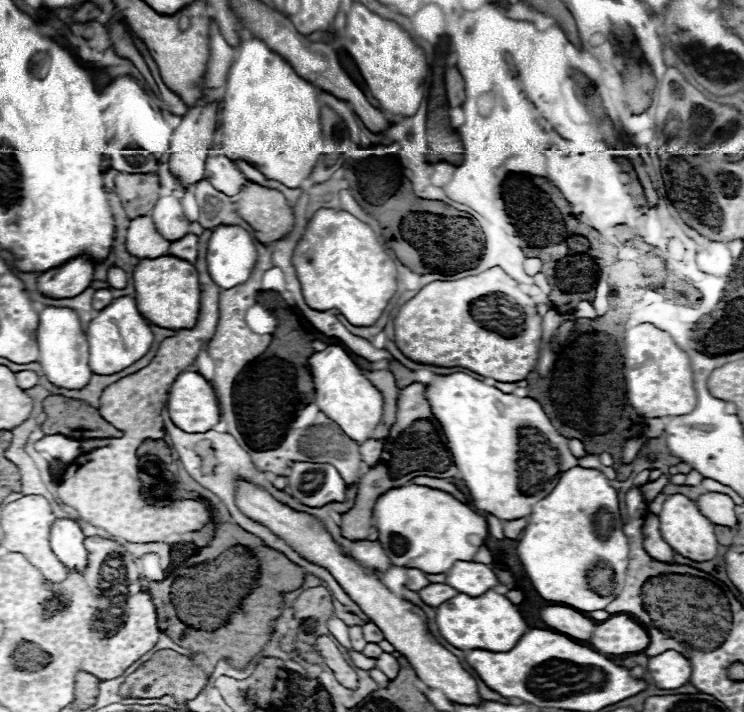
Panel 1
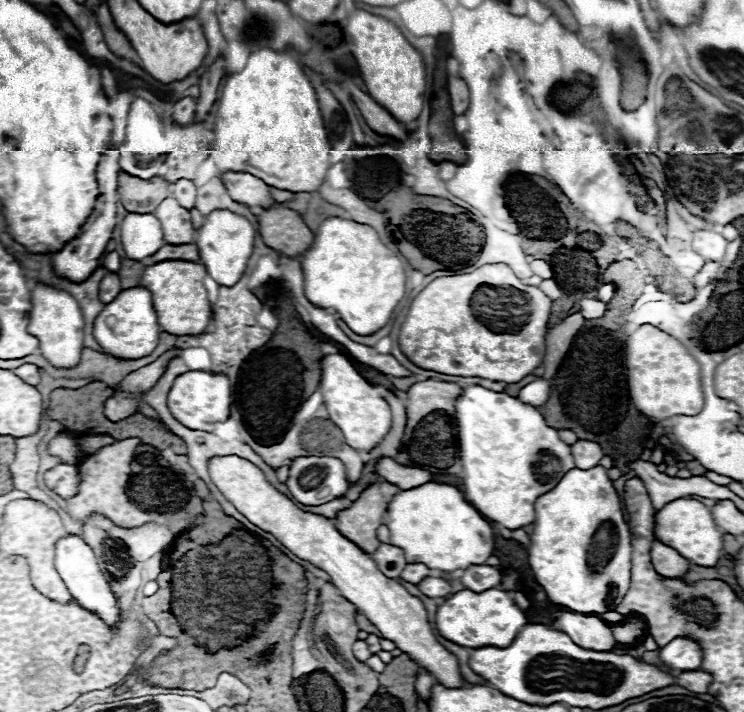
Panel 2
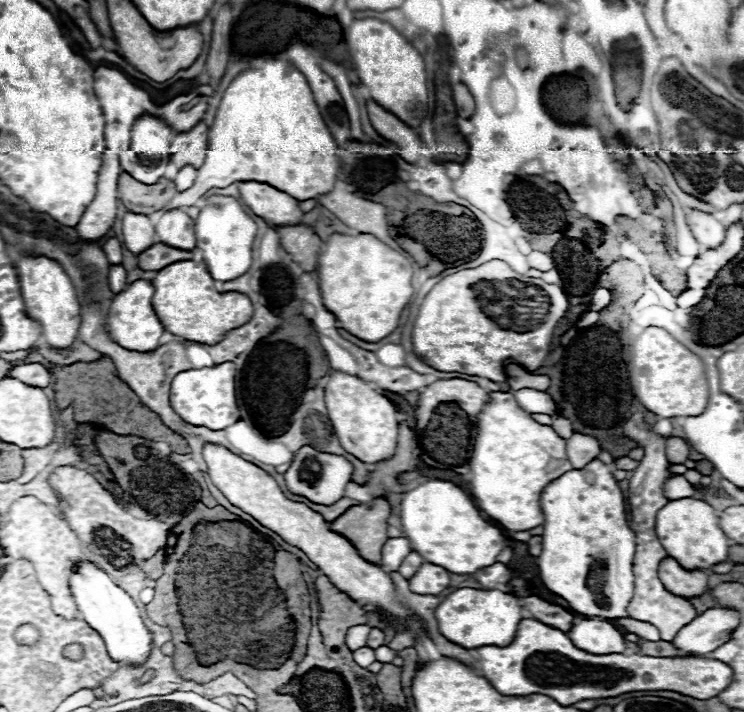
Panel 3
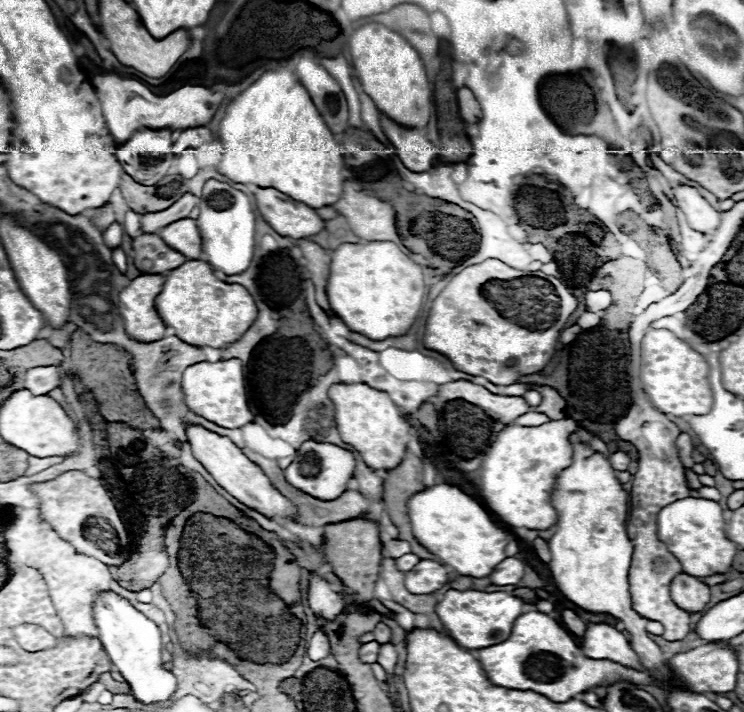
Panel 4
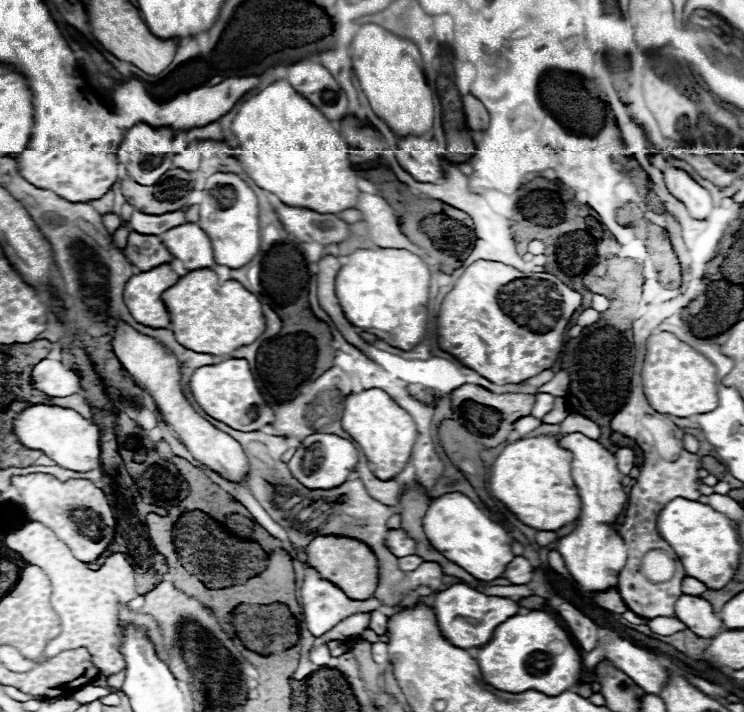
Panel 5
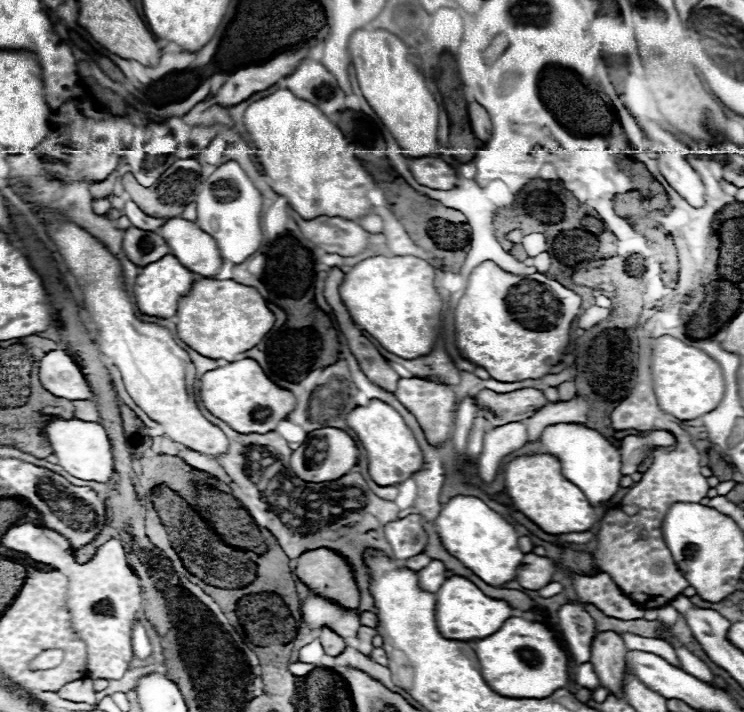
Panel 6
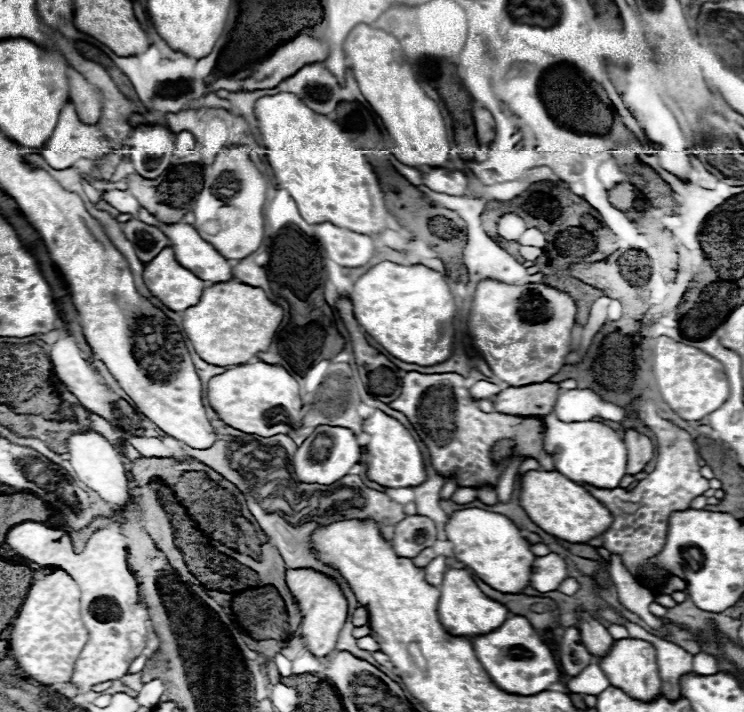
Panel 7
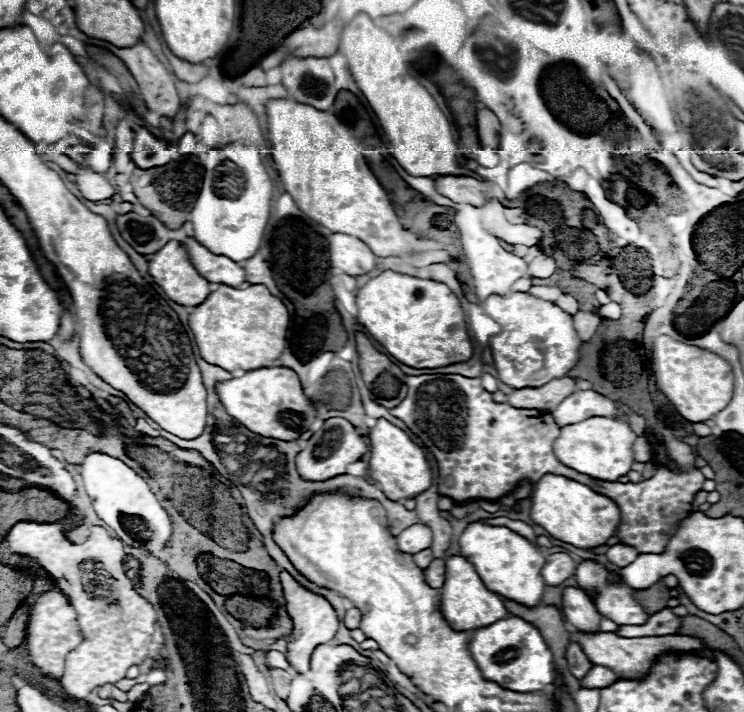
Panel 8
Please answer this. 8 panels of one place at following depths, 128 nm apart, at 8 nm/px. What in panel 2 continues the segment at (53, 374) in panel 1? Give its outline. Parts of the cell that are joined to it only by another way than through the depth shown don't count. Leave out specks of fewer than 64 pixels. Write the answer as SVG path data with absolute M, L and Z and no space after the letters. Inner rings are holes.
M36 282L30 296L32 296L32 312L28 332L40 340L42 356L46 356L54 366L76 366L80 360L80 352L84 348L82 344L84 316L80 312L80 306L76 304L76 298L66 290L58 290L42 282Z

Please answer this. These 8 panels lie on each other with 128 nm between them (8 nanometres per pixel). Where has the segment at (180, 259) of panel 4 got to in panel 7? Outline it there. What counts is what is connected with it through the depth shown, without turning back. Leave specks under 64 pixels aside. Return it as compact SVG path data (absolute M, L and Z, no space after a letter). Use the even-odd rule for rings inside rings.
M134 218L122 224L122 232L132 244L136 244L134 250L142 262L150 262L162 248L170 246L170 240L164 236L164 232L160 232L156 226L144 224Z

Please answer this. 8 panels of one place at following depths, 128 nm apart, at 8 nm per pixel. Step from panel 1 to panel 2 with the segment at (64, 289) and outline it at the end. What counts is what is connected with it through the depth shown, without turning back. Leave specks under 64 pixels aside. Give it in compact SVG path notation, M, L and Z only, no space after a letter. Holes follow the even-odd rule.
M106 152L96 168L96 180L98 180L98 190L100 196L96 198L96 206L92 210L92 214L88 216L86 224L80 228L80 234L76 238L72 238L58 254L54 254L52 262L54 262L54 270L58 276L70 278L70 280L84 280L88 278L94 268L100 264L100 258L104 254L104 248L108 244L108 240L112 238L112 230L116 226L116 186L118 186L118 174L120 174L120 164L118 164L118 154L116 152Z

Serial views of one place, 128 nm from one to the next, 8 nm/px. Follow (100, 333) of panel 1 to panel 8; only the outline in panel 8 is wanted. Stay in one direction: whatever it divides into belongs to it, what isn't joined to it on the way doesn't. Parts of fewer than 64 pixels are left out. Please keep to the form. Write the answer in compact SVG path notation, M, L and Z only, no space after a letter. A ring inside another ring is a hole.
M170 240L150 256L148 272L166 296L182 306L200 306L214 290L214 284L200 276L190 262L186 246L178 240Z

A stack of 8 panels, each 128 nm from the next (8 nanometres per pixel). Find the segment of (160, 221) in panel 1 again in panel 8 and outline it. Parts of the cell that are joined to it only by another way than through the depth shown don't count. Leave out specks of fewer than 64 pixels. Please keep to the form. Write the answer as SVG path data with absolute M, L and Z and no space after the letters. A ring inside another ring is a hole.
M194 238L184 240L188 246L190 260L194 262L196 270L214 284L226 284L232 288L238 288L242 282L246 282L246 272L240 264L234 260L228 260L228 256L218 256L208 252L202 244L198 244Z

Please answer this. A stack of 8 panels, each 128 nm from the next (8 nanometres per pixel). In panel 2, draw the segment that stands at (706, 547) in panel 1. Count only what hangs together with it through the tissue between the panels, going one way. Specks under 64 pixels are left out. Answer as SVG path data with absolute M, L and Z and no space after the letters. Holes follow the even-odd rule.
M678 498L668 502L662 510L656 514L656 538L678 550L686 560L698 564L698 566L714 566L722 556L722 536L724 532L714 524L712 512L708 506L704 506L698 500L692 498Z

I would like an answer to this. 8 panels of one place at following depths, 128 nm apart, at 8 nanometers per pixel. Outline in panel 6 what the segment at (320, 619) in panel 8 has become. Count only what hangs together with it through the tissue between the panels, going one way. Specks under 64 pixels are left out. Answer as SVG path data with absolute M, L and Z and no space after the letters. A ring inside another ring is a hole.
M318 548L304 552L296 560L296 576L316 596L324 596L342 608L358 608L360 592L352 578L352 570L338 554ZM330 628L320 630L320 644L324 646L324 652L330 656L338 656L344 650L344 640L340 634L332 632Z

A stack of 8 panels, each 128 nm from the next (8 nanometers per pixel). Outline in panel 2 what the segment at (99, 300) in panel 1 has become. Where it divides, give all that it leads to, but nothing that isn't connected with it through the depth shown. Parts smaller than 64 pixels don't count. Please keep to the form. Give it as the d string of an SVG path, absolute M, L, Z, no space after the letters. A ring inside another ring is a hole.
M108 272L108 274L102 278L102 282L100 282L100 300L108 304L108 302L112 302L120 292L122 292L122 288L120 288L120 278L118 278L118 274L116 274L116 272Z

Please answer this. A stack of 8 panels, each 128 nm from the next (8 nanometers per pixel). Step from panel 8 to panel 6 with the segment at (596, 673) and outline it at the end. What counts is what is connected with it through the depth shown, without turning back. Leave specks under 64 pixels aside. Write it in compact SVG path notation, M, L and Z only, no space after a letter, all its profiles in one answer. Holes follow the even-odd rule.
M590 662L580 664L580 666L574 666L572 668L572 680L580 688L588 688L588 690L594 690L594 688L600 686L600 680L596 678L596 672L594 672L594 668L592 668Z

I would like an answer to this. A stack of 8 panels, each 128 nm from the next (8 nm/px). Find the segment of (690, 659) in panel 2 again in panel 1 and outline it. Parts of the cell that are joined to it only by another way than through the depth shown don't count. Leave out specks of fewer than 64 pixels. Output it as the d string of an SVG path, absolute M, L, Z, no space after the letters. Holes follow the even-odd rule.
M662 652L660 656L652 656L648 662L650 682L660 688L678 688L688 682L692 674L692 664L680 652Z

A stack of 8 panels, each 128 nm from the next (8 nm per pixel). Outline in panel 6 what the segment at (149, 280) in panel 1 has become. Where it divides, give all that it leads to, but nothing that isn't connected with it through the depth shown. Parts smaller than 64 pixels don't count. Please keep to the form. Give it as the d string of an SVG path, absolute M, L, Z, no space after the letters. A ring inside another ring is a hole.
M202 278L196 280L192 294L180 300L176 314L178 338L194 348L200 356L212 360L234 362L238 356L254 346L258 346L264 336L272 330L276 316L268 310L260 292L252 286L244 286L234 280Z

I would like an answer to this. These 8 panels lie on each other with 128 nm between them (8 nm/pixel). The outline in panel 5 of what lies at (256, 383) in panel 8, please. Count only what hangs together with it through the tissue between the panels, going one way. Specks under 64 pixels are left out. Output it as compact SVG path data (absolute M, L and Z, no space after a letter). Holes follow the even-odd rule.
M228 358L216 366L202 366L190 378L190 388L198 406L212 418L236 428L240 432L256 432L262 426L274 422L274 410L264 400L252 372L248 360L244 358Z

